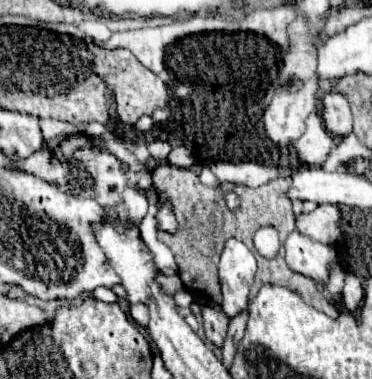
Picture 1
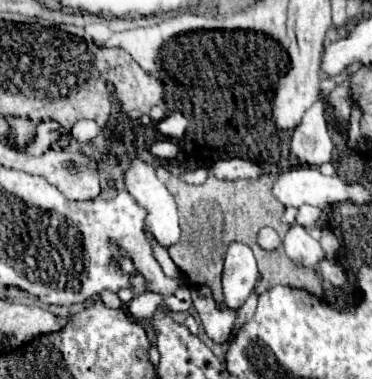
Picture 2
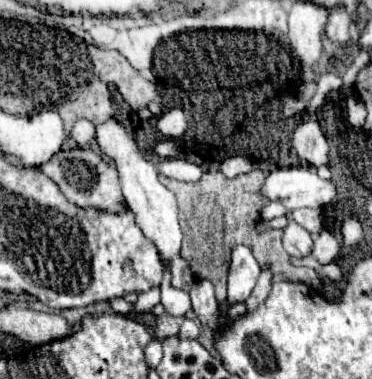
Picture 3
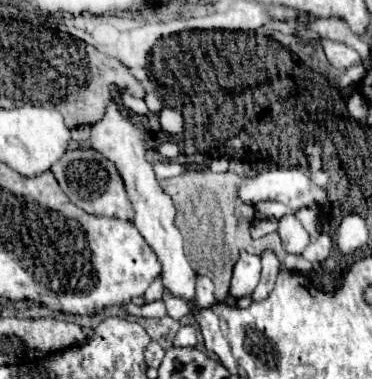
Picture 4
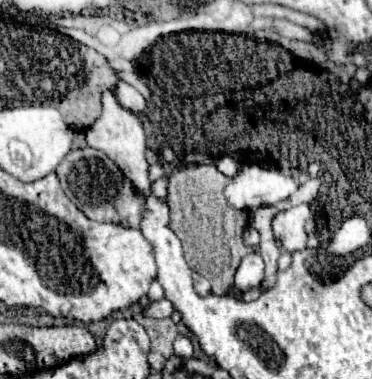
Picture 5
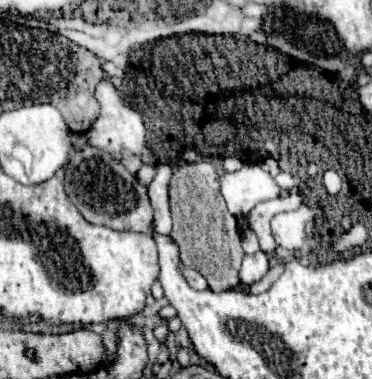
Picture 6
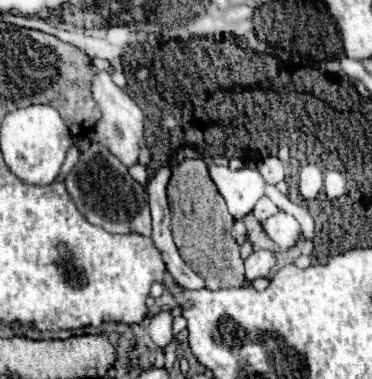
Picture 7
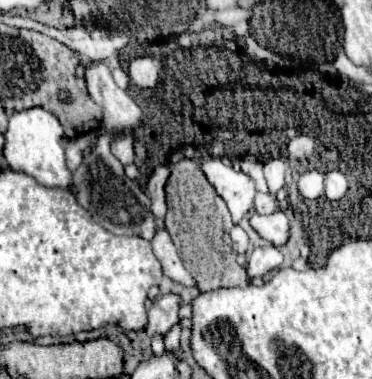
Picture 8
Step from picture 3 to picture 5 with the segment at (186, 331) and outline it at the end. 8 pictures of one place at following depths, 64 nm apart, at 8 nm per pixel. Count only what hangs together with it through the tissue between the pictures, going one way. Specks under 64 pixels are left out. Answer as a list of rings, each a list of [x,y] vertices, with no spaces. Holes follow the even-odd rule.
[[[176,336],[176,354],[186,360],[192,356],[192,342],[186,336]]]

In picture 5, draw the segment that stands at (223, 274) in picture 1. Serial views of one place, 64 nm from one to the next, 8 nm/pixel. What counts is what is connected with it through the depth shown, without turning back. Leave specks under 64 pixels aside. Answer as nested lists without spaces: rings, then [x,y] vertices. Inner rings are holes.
[[[252,252],[242,258],[236,272],[236,288],[246,292],[254,286],[260,286],[264,280],[264,260],[258,252]]]

